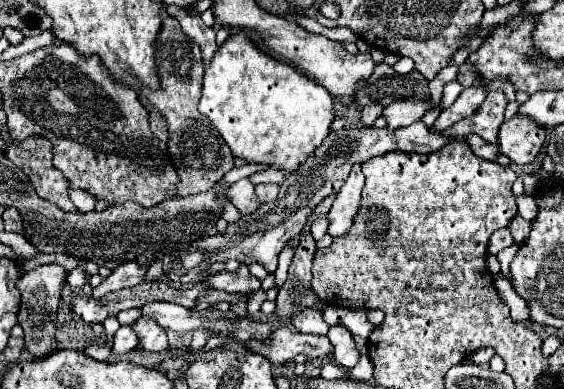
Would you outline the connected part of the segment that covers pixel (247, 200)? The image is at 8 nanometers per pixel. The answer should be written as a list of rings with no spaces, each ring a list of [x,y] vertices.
[[[240,179],[240,181],[232,183],[232,191],[228,191],[228,193],[230,193],[234,207],[238,207],[238,211],[242,215],[250,215],[250,213],[254,213],[256,207],[262,205],[260,201],[256,201],[254,185],[248,179]]]

